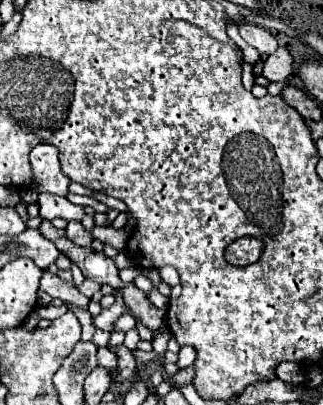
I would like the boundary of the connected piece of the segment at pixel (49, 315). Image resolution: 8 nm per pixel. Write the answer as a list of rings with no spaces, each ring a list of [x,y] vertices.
[[[63,303],[61,306],[58,307],[52,304],[48,304],[36,309],[36,312],[38,312],[38,315],[41,319],[54,321],[56,320],[56,318],[59,318],[60,316],[65,314],[68,311],[68,307],[68,303]]]

